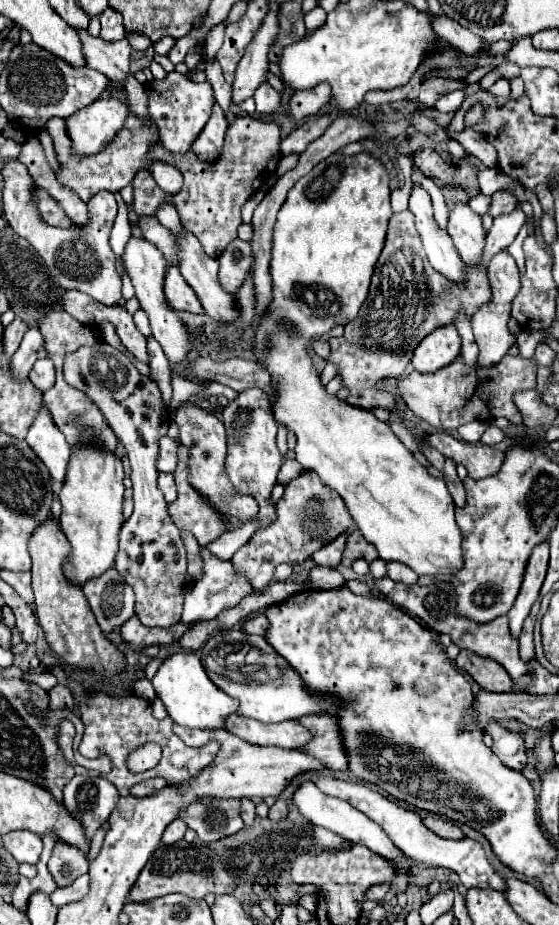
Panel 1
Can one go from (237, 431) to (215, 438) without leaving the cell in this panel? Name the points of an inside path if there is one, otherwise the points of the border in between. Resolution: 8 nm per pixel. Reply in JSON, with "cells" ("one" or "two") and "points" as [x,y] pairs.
{"cells":"two","points":[[219,415],[225,425],[225,432],[227,432],[227,455],[224,463],[226,475],[239,494],[252,496],[256,500],[258,508]]}

